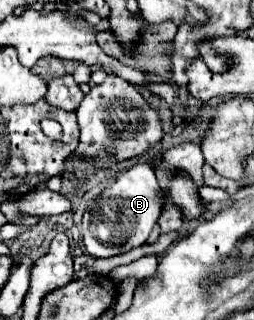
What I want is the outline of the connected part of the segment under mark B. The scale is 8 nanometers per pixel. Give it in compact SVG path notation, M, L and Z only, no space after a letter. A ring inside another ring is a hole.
M135 165L133 169L119 173L115 181L113 191L95 197L83 215L83 245L91 257L113 257L143 245L163 211L163 193L149 165Z

